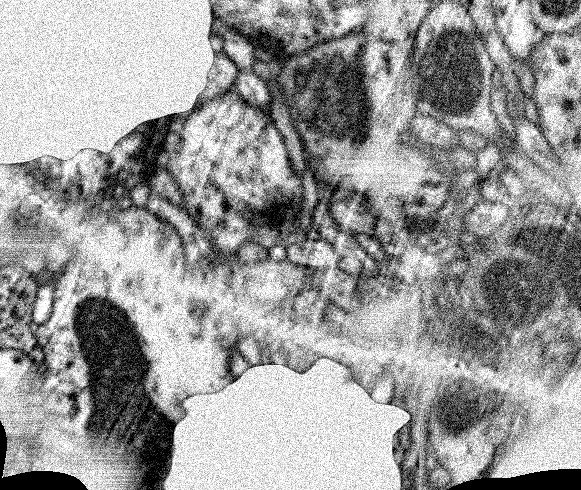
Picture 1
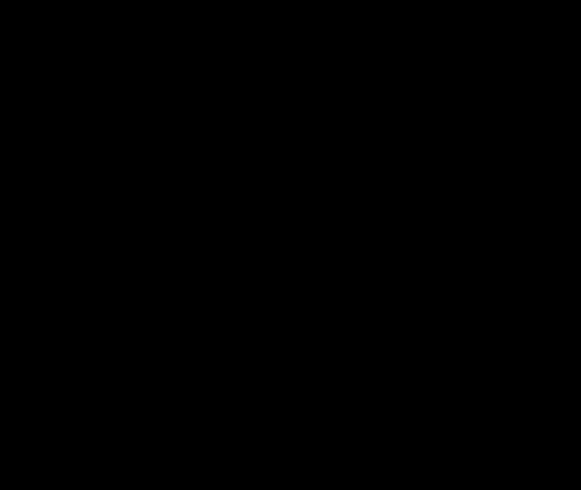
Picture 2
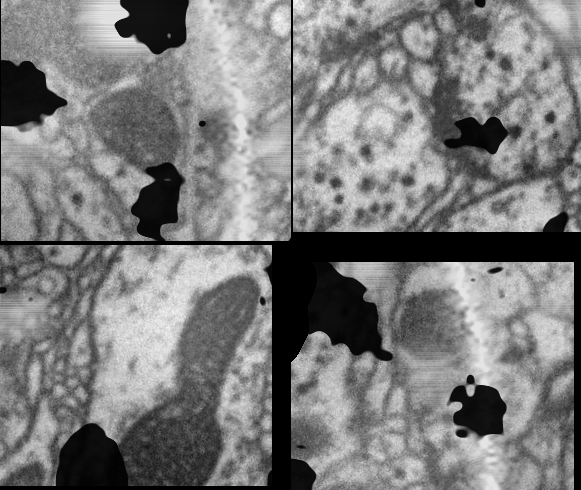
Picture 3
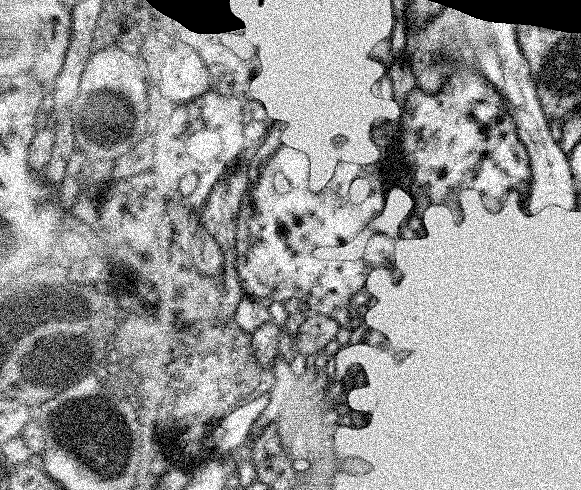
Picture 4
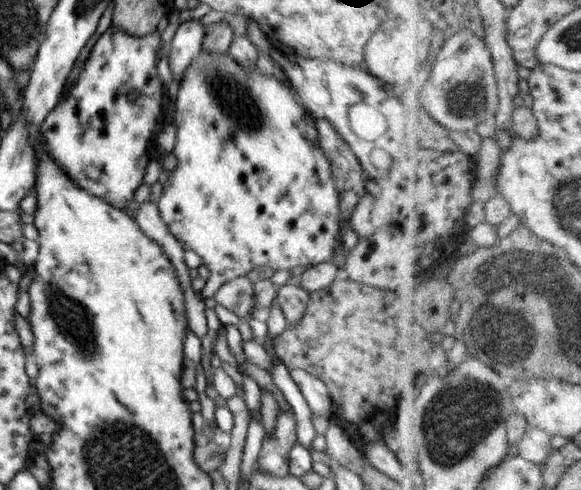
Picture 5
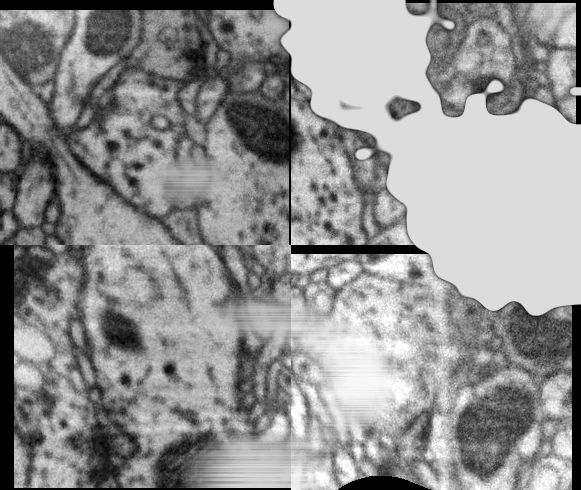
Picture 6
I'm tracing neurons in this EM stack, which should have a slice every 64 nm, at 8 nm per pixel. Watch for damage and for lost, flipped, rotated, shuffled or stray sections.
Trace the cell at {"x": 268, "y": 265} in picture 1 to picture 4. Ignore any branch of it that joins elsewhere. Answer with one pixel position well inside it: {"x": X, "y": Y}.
{"x": 318, "y": 330}

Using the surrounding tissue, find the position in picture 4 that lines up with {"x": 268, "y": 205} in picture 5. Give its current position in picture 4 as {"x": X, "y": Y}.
{"x": 298, "y": 243}

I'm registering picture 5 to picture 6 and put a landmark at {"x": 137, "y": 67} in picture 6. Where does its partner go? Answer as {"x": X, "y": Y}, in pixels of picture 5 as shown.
{"x": 113, "y": 29}

